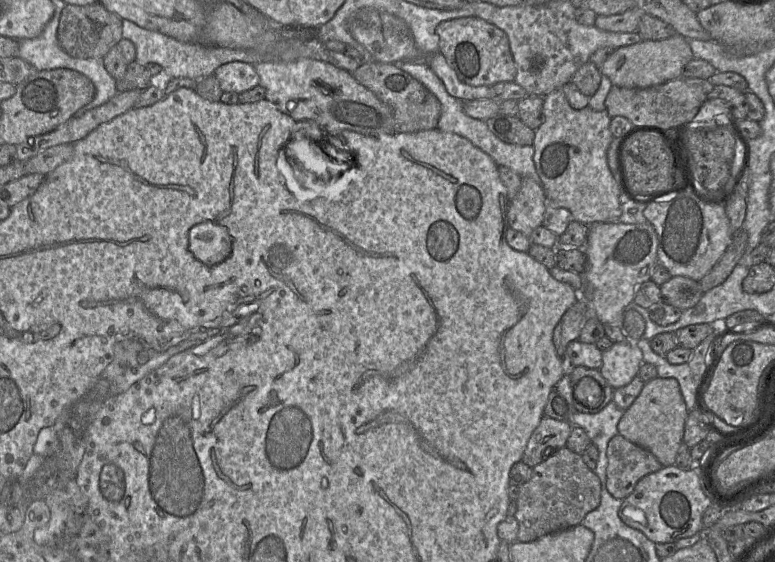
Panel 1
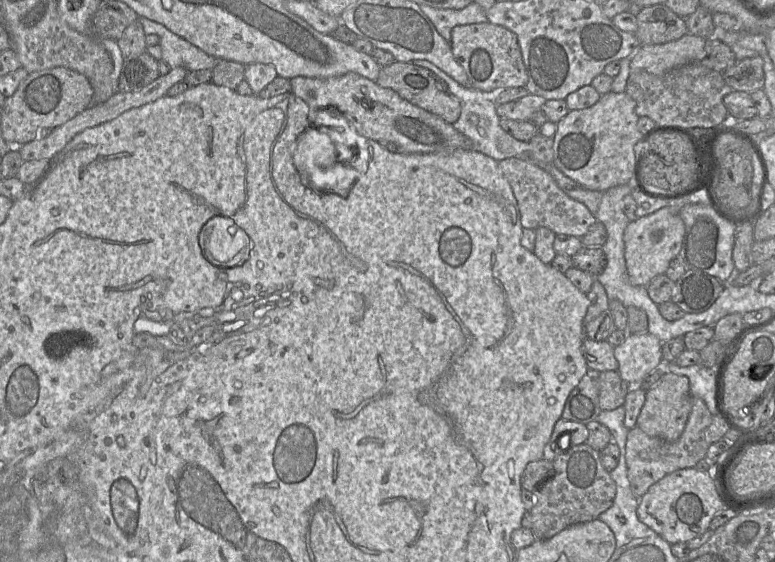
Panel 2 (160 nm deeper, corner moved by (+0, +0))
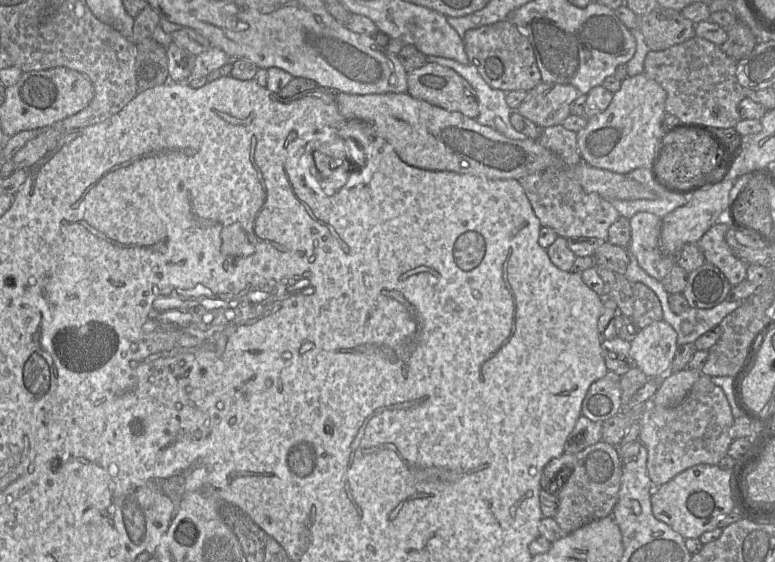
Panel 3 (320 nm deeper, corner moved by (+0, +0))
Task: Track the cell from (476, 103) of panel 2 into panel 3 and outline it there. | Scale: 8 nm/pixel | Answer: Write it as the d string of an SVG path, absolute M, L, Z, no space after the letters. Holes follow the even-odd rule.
M427 56L427 61L448 67L469 82L478 98L479 114L475 118L478 123L489 126L511 139L527 138L525 134L518 132L510 122L510 116L514 110L506 102L507 92L490 87L473 65L464 65L438 56Z

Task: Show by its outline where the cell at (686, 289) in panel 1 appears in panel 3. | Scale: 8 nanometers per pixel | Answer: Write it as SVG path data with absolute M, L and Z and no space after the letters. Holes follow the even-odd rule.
M704 263L688 274L682 294L689 307L710 309L726 300L731 284L714 265Z

